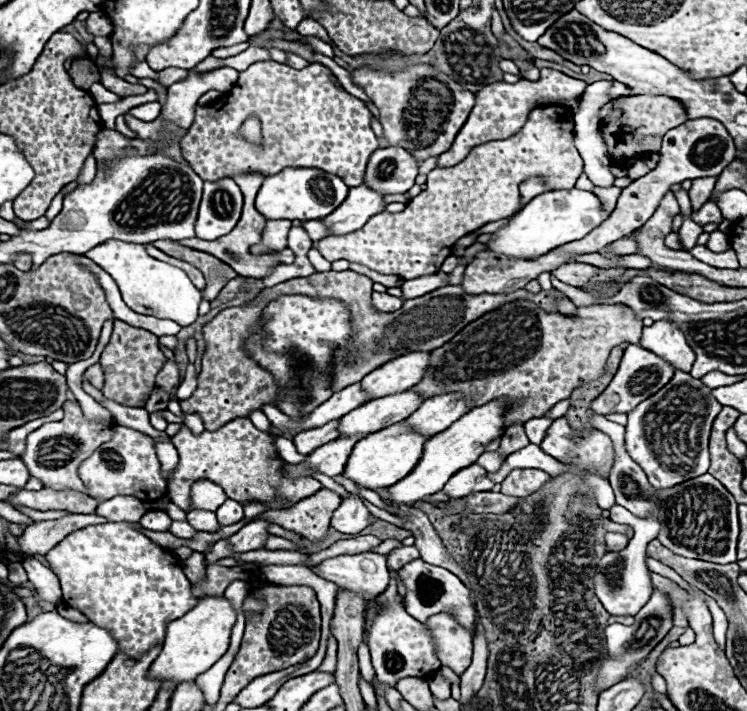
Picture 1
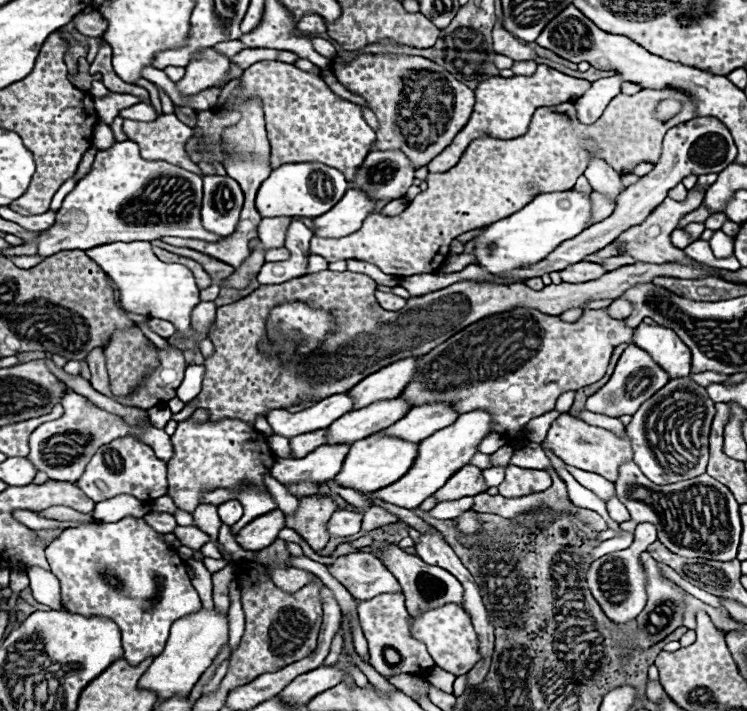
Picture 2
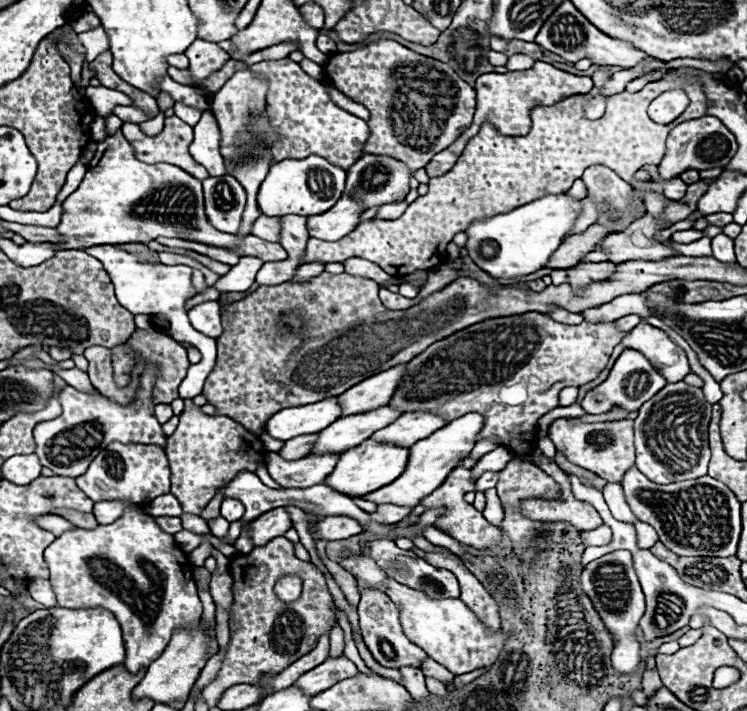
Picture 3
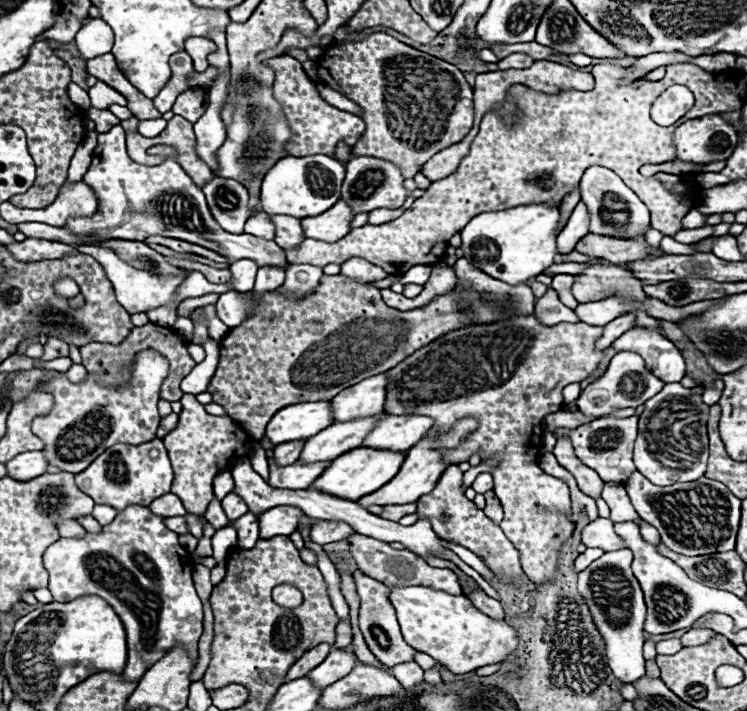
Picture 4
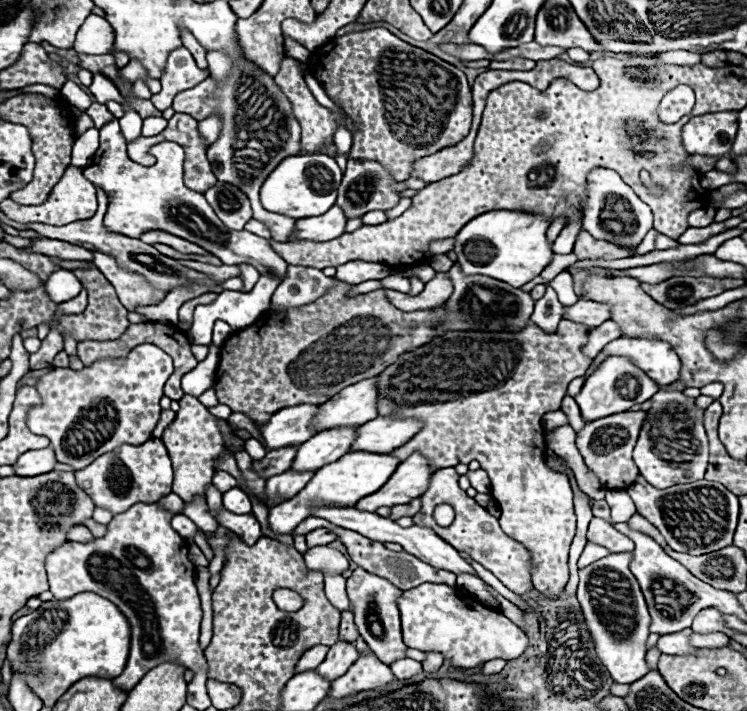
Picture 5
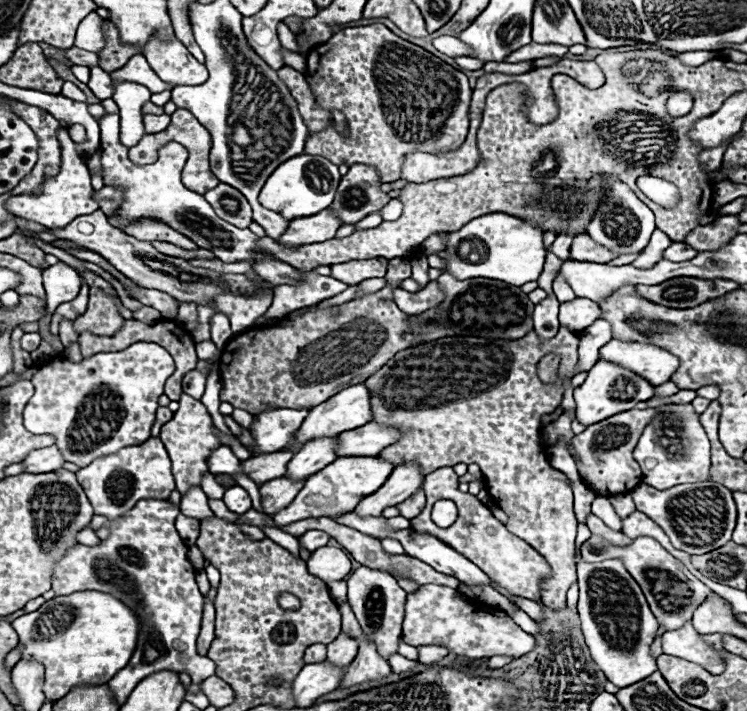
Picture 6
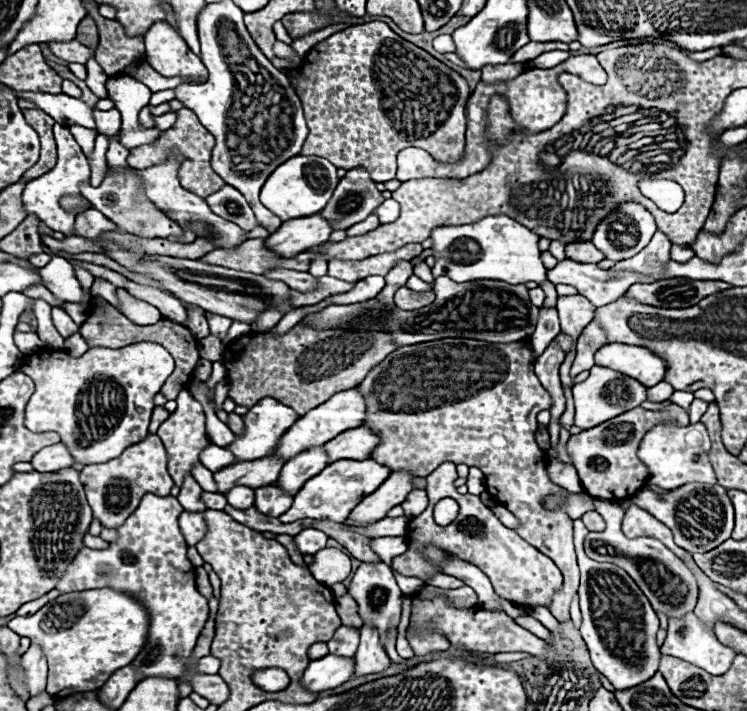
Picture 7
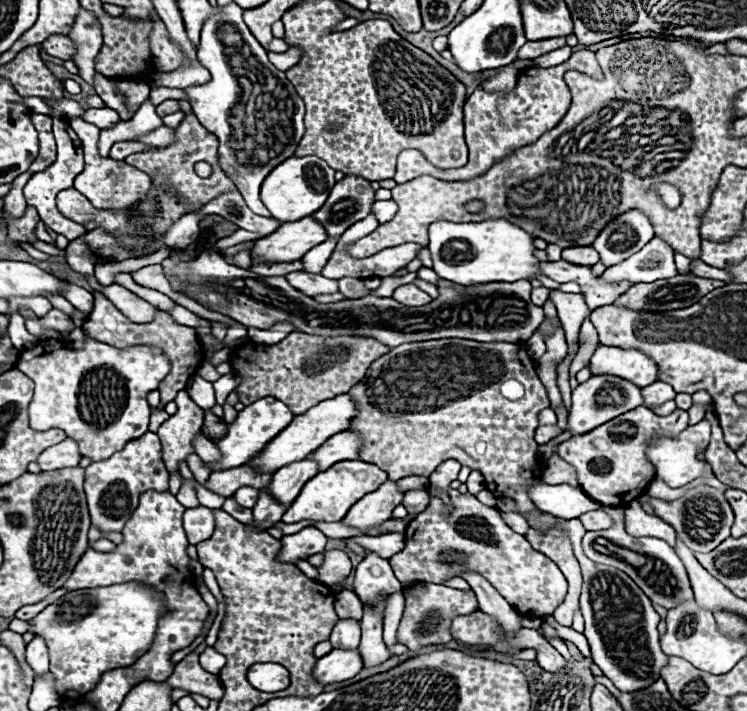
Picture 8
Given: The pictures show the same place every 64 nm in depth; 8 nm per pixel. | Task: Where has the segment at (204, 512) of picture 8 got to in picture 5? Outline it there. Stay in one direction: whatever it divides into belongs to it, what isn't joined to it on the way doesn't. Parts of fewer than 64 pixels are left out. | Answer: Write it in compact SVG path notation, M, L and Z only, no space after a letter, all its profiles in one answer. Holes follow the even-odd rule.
M176 514L170 524L178 534L182 534L182 538L194 538L194 534L196 534L196 524L190 518L186 518L184 514Z

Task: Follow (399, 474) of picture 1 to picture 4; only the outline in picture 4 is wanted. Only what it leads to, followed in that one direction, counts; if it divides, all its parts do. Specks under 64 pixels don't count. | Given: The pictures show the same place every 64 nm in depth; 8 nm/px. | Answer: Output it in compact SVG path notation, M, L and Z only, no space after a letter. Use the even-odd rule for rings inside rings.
M354 448L346 454L342 454L342 458L336 458L330 468L324 470L324 474L314 482L312 488L318 488L326 494L338 496L338 498L346 498L346 500L358 500L366 494L376 492L378 488L382 488L386 482L390 482L390 478L394 478L394 474L398 474L402 460L406 456L398 450L376 450L376 448Z

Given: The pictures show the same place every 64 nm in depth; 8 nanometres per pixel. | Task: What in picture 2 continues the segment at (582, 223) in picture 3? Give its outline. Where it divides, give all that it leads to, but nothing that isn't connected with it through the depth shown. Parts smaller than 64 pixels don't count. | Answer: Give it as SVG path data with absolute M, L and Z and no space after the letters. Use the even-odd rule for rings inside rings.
M592 192L592 220L600 222L604 218L608 218L614 210L614 200L610 196Z

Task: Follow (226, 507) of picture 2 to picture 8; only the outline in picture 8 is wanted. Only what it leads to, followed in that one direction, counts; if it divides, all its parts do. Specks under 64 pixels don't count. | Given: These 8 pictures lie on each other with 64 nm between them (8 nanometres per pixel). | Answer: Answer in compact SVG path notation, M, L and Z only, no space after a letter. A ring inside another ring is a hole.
M242 486L232 494L232 498L238 502L238 506L252 508L256 504L256 500L258 500L258 490L252 488L252 486Z

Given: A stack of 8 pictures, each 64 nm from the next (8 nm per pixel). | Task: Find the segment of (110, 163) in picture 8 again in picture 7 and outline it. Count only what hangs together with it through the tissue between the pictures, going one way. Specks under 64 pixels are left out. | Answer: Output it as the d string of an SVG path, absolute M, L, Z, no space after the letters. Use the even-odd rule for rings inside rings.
M74 124L74 126L70 126L70 132L74 134L74 138L76 138L76 142L82 146L82 150L84 150L84 154L86 156L90 156L90 152L92 152L92 148L94 148L94 138L96 138L96 132L92 132L92 130L88 130L88 128L84 128L84 126L78 126L78 124ZM106 172L104 182L94 188L90 184L82 186L82 196L94 204L96 210L100 210L106 218L110 218L122 232L140 236L140 238L170 238L170 236L182 236L182 230L166 218L162 212L158 212L144 196L142 196L142 182L138 176L132 174L120 174L120 172Z

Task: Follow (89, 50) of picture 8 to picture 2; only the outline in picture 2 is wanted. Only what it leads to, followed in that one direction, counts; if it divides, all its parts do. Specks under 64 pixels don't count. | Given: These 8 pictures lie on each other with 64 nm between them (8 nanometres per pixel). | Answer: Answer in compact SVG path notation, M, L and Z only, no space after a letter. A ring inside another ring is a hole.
M110 94L106 98L96 98L94 100L94 106L96 106L96 112L100 116L102 122L106 122L108 126L112 124L112 120L118 116L118 110L126 110L134 104L142 102L138 96L130 96L130 94Z

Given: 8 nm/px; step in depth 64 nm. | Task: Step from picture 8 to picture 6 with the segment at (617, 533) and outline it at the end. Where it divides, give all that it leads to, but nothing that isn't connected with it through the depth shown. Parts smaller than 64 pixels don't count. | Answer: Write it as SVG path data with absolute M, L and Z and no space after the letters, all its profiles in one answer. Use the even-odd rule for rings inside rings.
M600 496L594 500L594 506L592 506L592 514L598 514L598 518L602 518L612 530L622 530L622 522L620 518L616 516L612 504L608 502L608 498ZM638 536L628 548L614 548L612 544L594 538L586 540L582 544L582 560L584 562L600 562L606 558L620 558L626 564L626 570L634 576L634 580L640 584L652 614L656 616L658 624L662 630L678 630L678 626L684 626L686 622L692 620L694 610L706 602L706 598L716 596L706 584L702 584L696 576L688 572L688 568L676 560L672 554L668 554L658 540L650 536Z

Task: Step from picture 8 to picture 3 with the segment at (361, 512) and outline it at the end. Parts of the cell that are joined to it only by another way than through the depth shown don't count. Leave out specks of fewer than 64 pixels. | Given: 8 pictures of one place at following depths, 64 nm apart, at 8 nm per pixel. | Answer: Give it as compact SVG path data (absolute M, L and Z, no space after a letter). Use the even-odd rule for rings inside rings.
M470 412L446 424L444 428L436 430L432 436L416 442L410 448L410 460L408 460L406 470L394 482L390 482L390 486L382 486L382 490L374 490L374 494L366 494L366 500L374 504L396 504L396 506L410 506L410 508L418 506L422 498L426 498L438 486L442 486L450 470L460 466L464 458L470 456L478 438L478 430L482 430L482 418L480 414Z

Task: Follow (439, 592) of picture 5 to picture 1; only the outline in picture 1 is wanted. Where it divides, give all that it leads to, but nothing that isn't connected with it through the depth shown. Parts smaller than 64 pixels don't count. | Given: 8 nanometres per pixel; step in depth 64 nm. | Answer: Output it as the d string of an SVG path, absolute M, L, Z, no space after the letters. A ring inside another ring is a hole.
M376 552L328 558L312 566L312 572L324 580L336 582L342 588L360 592L366 600L382 594L390 582L386 556ZM436 614L430 616L430 628L434 642L438 646L438 660L442 666L452 668L456 674L462 674L472 660L472 636L450 616L450 614Z

